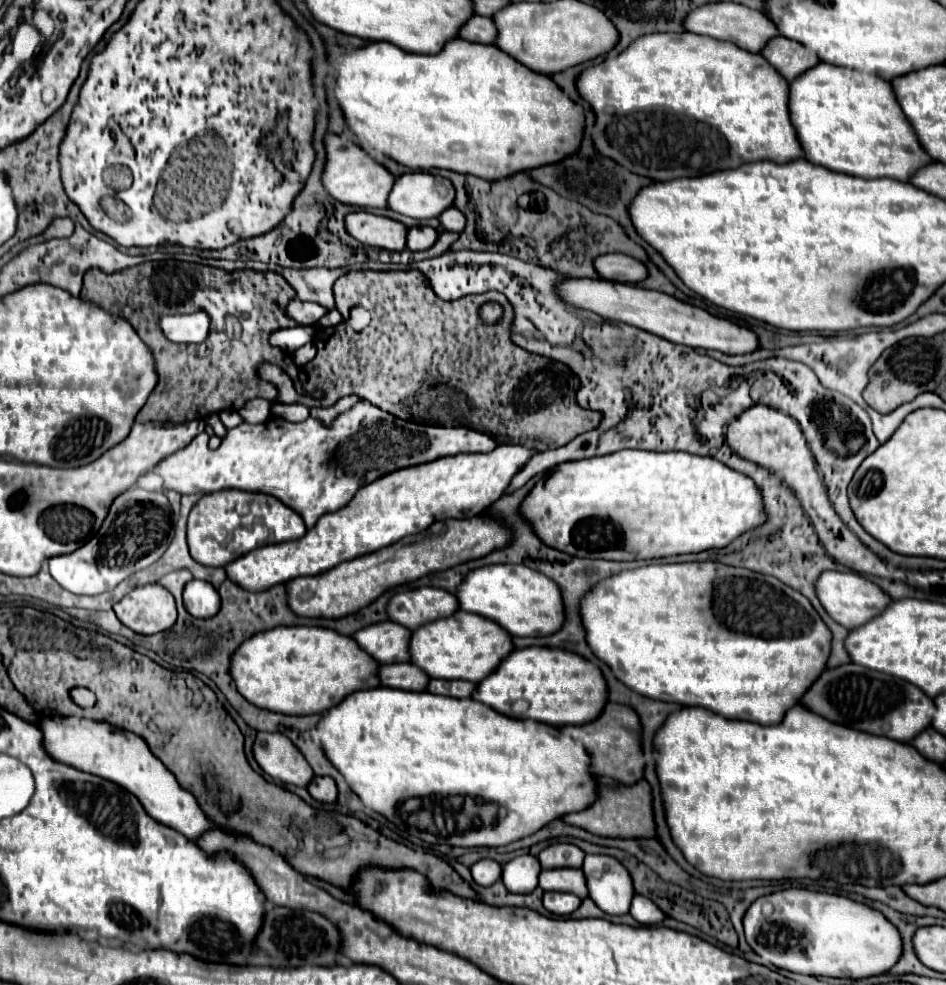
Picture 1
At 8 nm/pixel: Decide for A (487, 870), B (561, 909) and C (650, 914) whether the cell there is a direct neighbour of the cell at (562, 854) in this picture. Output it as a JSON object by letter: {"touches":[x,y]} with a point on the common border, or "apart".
{"A":"apart","B":"apart","C":"apart"}

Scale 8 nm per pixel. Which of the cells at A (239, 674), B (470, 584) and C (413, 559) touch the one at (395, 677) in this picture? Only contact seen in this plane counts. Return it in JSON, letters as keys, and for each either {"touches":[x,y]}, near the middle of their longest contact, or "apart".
{"A":{"touches":[379,676]},"B":"apart","C":"apart"}

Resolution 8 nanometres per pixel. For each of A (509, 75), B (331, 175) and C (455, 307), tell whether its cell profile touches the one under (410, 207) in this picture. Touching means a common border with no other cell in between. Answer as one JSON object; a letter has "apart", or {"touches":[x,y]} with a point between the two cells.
{"A":{"touches":[420,170]},"B":{"touches":[390,191]},"C":"apart"}

